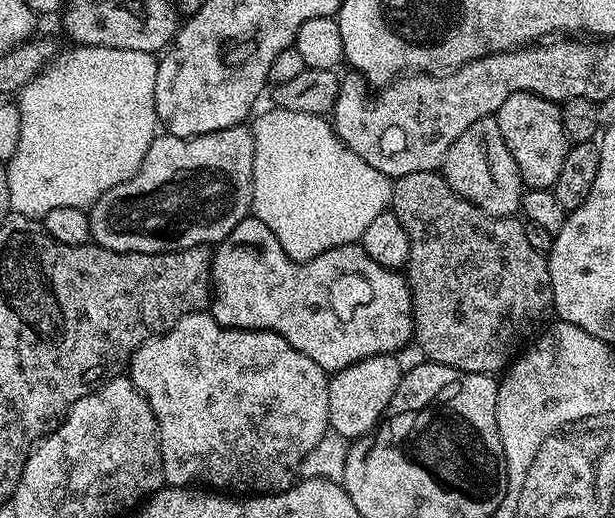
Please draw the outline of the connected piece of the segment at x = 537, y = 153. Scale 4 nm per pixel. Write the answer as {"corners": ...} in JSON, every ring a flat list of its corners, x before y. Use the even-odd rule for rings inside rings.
{"corners":[[514,93,505,99,505,103,501,103,494,118,501,127,501,139,505,139,505,147,509,147,517,163,524,186,527,189,551,189,557,175,561,175,561,163,565,163,569,148,562,108,535,93]]}

